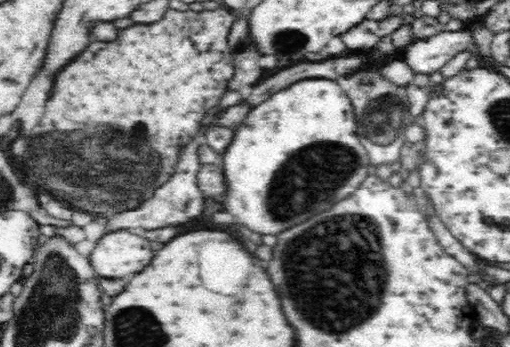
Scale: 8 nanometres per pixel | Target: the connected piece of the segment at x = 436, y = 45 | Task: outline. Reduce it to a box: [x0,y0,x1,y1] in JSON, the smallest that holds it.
[399,28,475,75]

